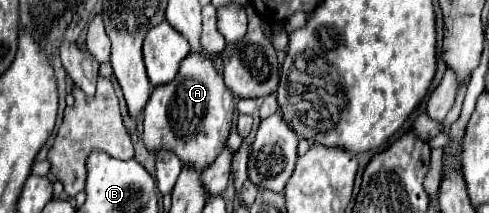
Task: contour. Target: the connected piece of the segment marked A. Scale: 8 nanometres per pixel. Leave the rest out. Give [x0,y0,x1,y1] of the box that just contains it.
[142,53,234,169]

